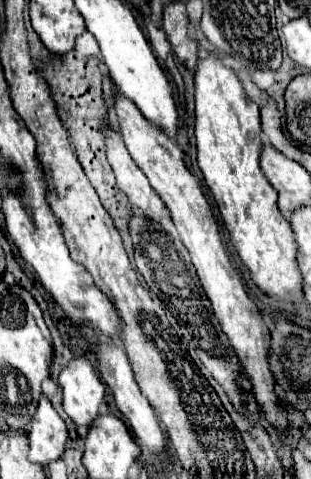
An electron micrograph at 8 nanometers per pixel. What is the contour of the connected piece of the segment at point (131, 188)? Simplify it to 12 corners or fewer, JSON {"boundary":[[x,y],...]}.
{"boundary":[[108,127],[106,155],[118,187],[148,219],[170,217],[138,171],[118,131]]}

